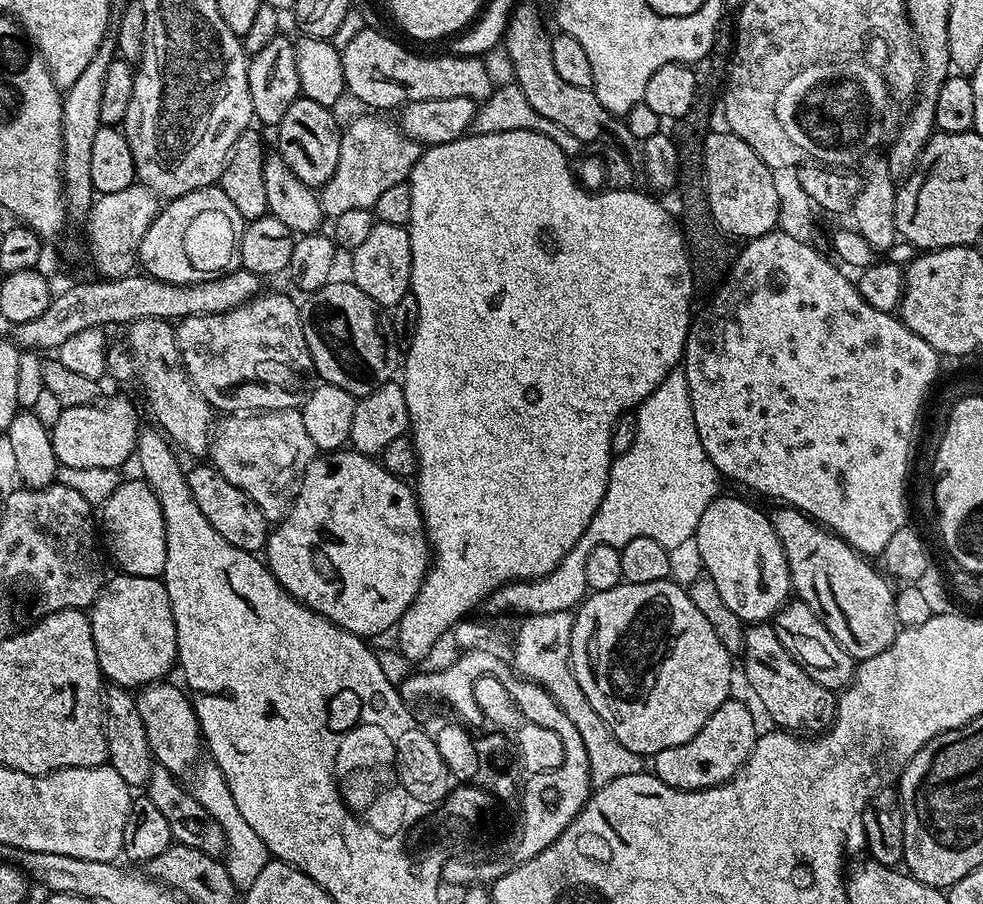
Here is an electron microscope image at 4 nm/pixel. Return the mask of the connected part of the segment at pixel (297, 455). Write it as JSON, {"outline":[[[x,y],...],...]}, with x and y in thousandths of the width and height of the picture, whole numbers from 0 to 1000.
{"outline":[[[292,451],[287,456],[270,456],[266,458],[248,458],[243,462],[232,462],[232,465],[228,469],[228,475],[221,477],[219,479],[216,493],[214,497],[214,513],[215,517],[221,518],[223,522],[228,525],[230,529],[230,533],[238,533],[238,538],[242,538],[242,542],[246,542],[250,545],[252,550],[255,551],[256,554],[262,560],[262,564],[267,564],[267,569],[272,573],[274,577],[284,577],[289,574],[293,569],[294,562],[297,561],[299,553],[295,548],[289,549],[293,544],[293,539],[296,538],[297,534],[304,532],[306,528],[308,528],[309,522],[313,519],[314,513],[317,512],[318,509],[322,508],[323,498],[319,493],[319,489],[315,489],[315,480],[311,480],[311,467],[307,467],[307,458],[301,451]]]}

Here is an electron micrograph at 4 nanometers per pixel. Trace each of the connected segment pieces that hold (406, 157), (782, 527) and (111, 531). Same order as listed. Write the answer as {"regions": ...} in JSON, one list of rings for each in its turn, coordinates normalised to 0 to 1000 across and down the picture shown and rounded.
{"regions":[[[[388,127],[362,128],[346,148],[344,181],[338,196],[325,209],[326,231],[331,240],[341,241],[352,232],[381,231],[386,217],[396,206],[412,202],[425,179],[429,160],[404,136],[389,133]]],[[[805,560],[784,567],[787,586],[798,602],[809,658],[848,701],[868,731],[884,730],[911,709],[911,660],[906,650],[870,607],[854,593],[831,582],[817,566]]],[[[145,530],[121,534],[116,546],[106,554],[100,575],[106,579],[104,602],[110,605],[114,619],[127,637],[162,638],[169,626],[169,593],[167,574],[161,553]]]]}

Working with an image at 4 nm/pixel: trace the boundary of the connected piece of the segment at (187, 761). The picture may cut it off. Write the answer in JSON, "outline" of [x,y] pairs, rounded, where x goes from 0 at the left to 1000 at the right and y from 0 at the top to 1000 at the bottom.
{"outline":[[[161,754],[148,760],[138,770],[138,784],[144,790],[144,803],[149,803],[149,816],[153,821],[156,842],[162,848],[173,852],[177,860],[186,860],[186,854],[191,854],[199,845],[199,840],[205,832],[205,811],[203,809],[203,795],[199,793],[199,784],[196,783],[192,767],[186,760],[178,761],[172,754]]]}

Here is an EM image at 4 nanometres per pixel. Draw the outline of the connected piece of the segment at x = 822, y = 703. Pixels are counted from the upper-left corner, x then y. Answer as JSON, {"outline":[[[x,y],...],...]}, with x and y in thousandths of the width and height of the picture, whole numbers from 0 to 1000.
{"outline":[[[769,688],[758,694],[757,712],[759,726],[765,729],[757,741],[761,747],[761,757],[765,760],[770,777],[781,787],[782,794],[789,800],[786,802],[790,806],[809,808],[811,811],[837,811],[845,806],[850,794],[851,771],[843,762],[828,754],[824,746],[820,746],[818,738],[802,722],[800,715],[796,715],[784,689]]]}

